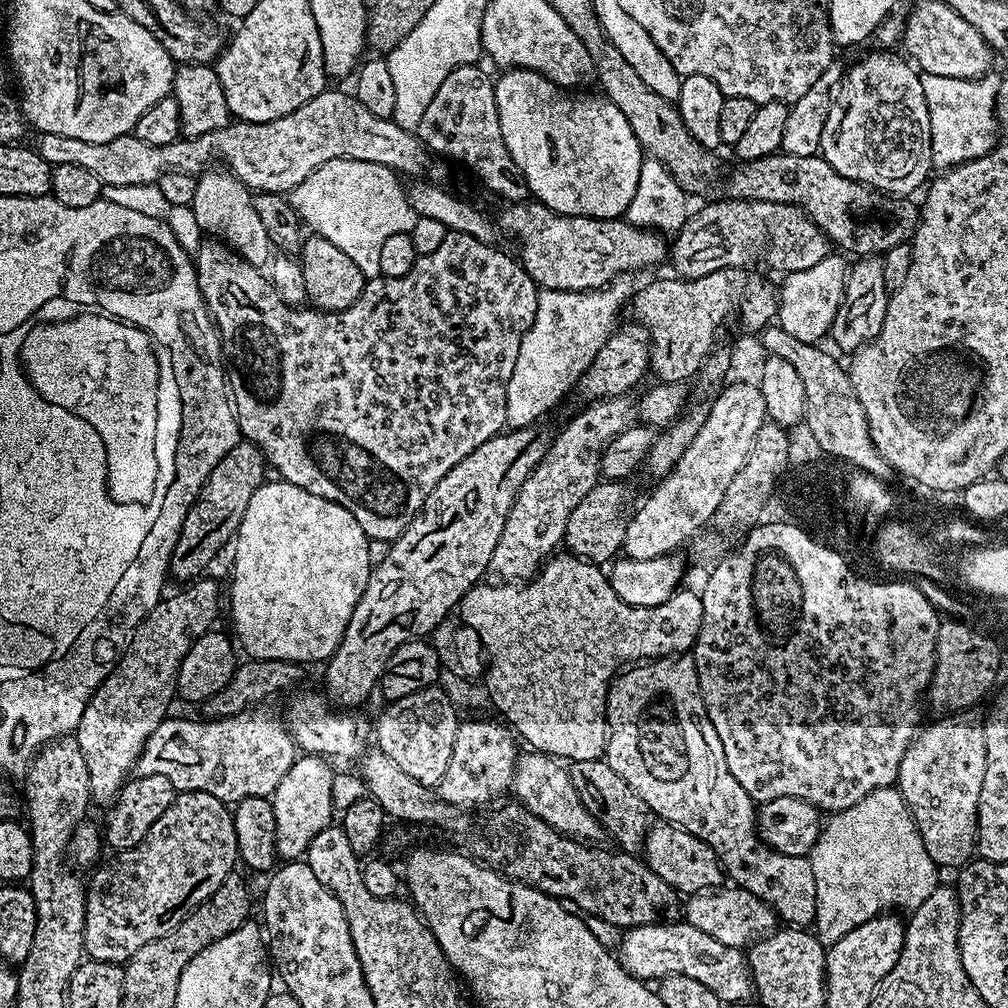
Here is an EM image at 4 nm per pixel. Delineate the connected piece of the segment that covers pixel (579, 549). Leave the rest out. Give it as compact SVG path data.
M618 480L598 482L592 487L590 494L586 494L586 498L582 498L578 506L574 506L566 522L562 541L563 547L571 555L597 566L607 565L617 559L618 553L624 547L628 521L634 511L632 492L628 486Z

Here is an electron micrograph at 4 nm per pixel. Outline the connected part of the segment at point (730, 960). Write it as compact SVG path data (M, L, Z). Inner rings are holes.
M678 918L627 929L619 937L619 948L618 959L621 966L630 976L637 976L645 982L658 982L662 974L667 972L681 972L694 974L694 978L702 978L702 982L706 982L706 986L710 986L722 998L739 997L746 988L746 973L741 961L732 957L732 952L728 949L731 947L686 926Z

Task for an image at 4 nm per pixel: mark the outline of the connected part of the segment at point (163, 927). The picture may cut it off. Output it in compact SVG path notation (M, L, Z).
M181 792L174 802L146 830L146 838L138 842L138 846L126 848L115 853L116 856L105 868L97 867L92 876L92 885L86 888L84 909L84 951L91 959L101 960L107 964L123 965L132 959L146 942L154 942L170 930L174 930L189 912L201 904L222 882L233 875L237 867L236 839L234 838L234 822L232 813L214 794L205 792Z

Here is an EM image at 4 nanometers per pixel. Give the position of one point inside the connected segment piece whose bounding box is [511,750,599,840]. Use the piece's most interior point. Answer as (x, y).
(542, 784)

